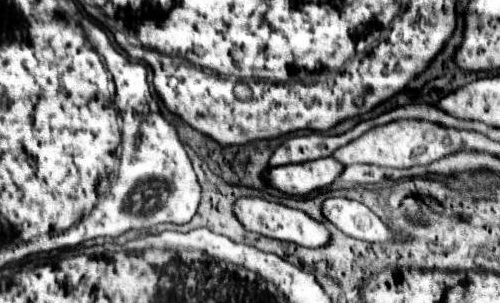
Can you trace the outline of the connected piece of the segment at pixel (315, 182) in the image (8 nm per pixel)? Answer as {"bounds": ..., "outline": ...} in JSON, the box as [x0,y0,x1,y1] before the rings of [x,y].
{"bounds":[266,157,344,197],"outline":[[[326,157],[310,163],[272,167],[266,173],[266,181],[286,195],[302,197],[316,189],[328,187],[342,173],[342,169],[344,167],[336,159]]]}

